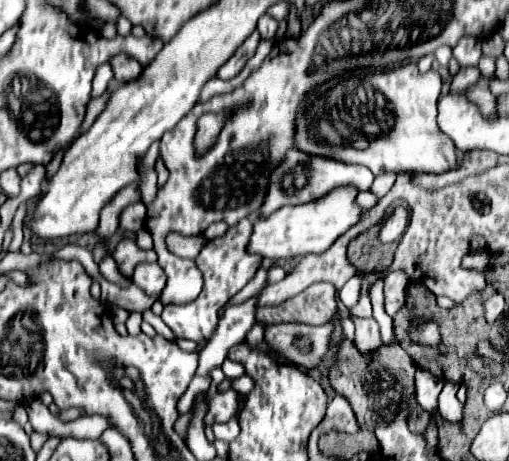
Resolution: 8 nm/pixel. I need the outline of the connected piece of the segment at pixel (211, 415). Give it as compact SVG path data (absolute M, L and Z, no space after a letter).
M218 367L211 372L211 385L207 391L208 394L208 414L204 418L205 426L212 426L216 422L225 423L235 416L238 409L238 393L234 390L220 393L217 390L219 382L224 380L225 376L221 368Z

